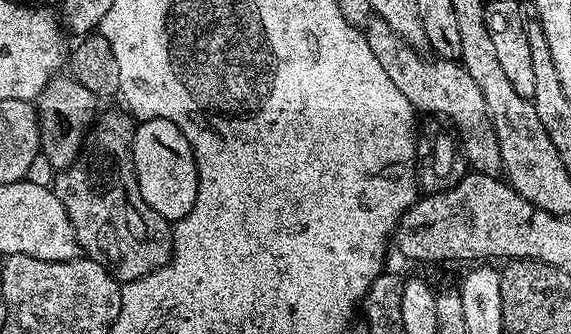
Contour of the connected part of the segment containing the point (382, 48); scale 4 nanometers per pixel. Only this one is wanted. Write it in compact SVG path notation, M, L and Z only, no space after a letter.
M370 16L363 26L363 36L367 47L371 47L371 55L379 59L383 71L387 71L387 79L407 95L414 110L434 113L437 117L446 117L457 128L456 140L459 142L459 153L469 160L468 168L472 172L487 177L498 176L502 172L499 139L496 138L495 127L491 115L488 114L486 100L479 91L478 84L471 79L463 65L457 61L424 61L418 50L410 47L406 41L399 39L387 23L379 16Z

